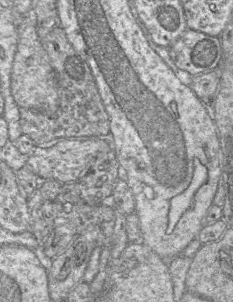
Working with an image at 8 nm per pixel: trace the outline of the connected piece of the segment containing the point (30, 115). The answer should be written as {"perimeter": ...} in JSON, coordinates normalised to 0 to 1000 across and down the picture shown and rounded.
{"perimeter":[[[236,86],[172,136],[236,238],[253,351],[227,377],[86,358],[94,444],[129,454],[150,483],[167,487],[232,480],[275,457],[468,457],[468,384],[446,358],[369,195],[309,156],[258,86]]]}

